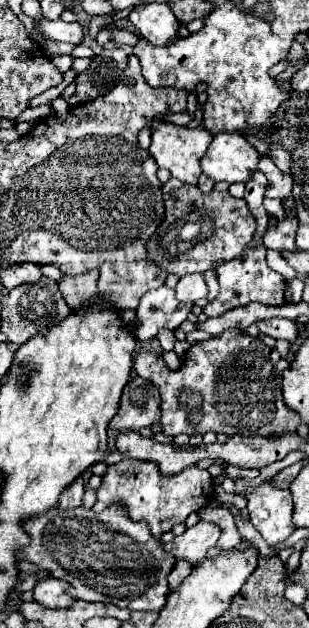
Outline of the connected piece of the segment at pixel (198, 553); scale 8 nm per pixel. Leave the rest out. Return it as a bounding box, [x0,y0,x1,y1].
[166,520,220,564]

